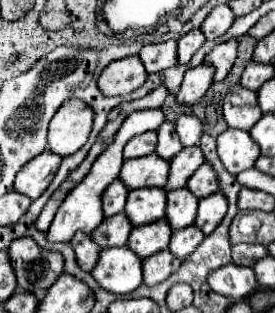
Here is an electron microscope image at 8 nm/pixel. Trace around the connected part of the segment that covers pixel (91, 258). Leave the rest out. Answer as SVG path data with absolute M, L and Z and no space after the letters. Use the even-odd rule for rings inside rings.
M78 232L74 238L72 238L72 246L74 246L74 252L76 252L76 260L78 264L84 268L84 270L92 270L98 262L98 256L100 256L100 246L94 244L94 240L84 234L84 232Z

